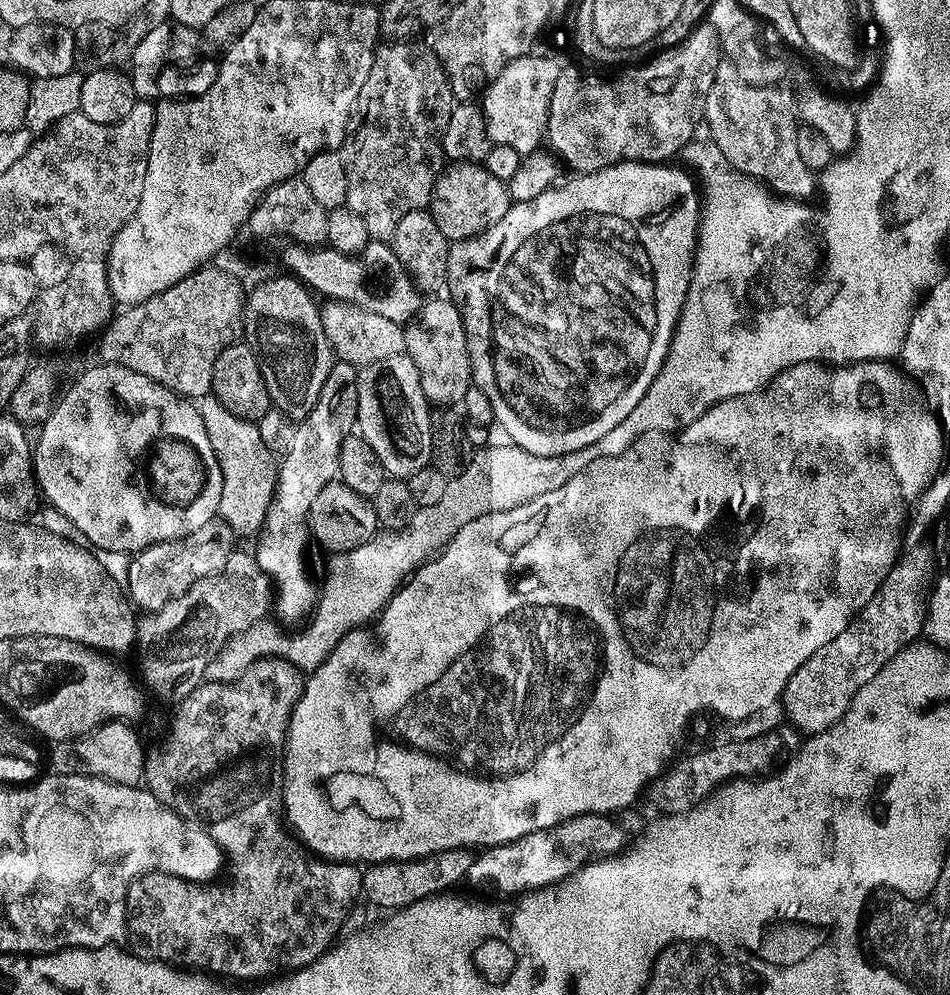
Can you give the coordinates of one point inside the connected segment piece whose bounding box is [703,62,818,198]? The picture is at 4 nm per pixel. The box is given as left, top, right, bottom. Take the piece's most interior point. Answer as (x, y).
(756, 129)

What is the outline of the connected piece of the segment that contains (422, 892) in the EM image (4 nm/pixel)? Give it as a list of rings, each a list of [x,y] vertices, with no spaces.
[[[449,850],[435,856],[421,858],[411,862],[392,862],[387,866],[372,866],[362,876],[362,896],[376,908],[395,910],[405,908],[428,896],[447,893],[459,880],[467,877],[474,859],[468,850]]]

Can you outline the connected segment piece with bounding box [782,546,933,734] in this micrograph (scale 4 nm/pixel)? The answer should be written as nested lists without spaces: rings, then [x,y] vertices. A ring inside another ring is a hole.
[[[926,547],[908,548],[897,559],[890,574],[886,574],[874,598],[866,602],[866,606],[857,614],[855,620],[850,621],[846,630],[842,630],[842,634],[838,634],[834,642],[826,642],[822,650],[810,654],[810,658],[806,658],[802,666],[798,666],[795,674],[788,679],[782,697],[787,723],[792,723],[798,731],[804,732],[803,734],[824,732],[830,726],[834,726],[846,714],[850,702],[854,702],[854,694],[858,694],[858,690],[862,690],[862,686],[866,686],[866,682],[870,682],[870,678],[874,678],[874,674],[878,674],[878,670],[882,670],[882,666],[886,666],[886,662],[894,658],[894,654],[898,654],[905,644],[915,641],[921,635],[926,608],[926,589],[933,579],[932,552]]]

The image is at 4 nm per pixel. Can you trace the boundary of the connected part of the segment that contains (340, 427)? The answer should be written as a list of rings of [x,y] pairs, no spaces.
[[[333,363],[314,410],[310,410],[305,420],[297,423],[294,442],[276,469],[274,498],[264,519],[264,527],[255,541],[254,555],[256,565],[268,575],[274,589],[274,612],[281,616],[281,621],[303,621],[316,606],[318,584],[308,577],[308,564],[304,561],[310,545],[308,511],[314,498],[318,498],[318,490],[339,477],[338,458],[342,454],[342,442],[353,435],[356,428],[357,375],[357,365]]]

